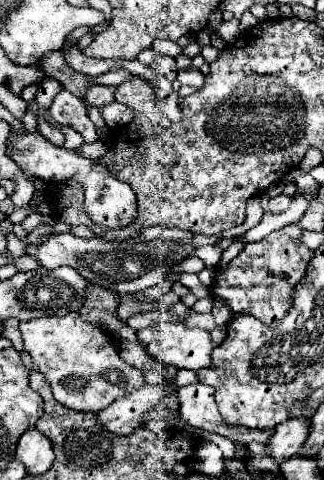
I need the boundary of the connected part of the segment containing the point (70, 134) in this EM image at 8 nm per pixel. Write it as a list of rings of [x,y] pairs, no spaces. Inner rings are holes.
[[[62,127],[61,131],[65,135],[65,143],[63,145],[64,148],[75,150],[84,143],[82,136],[72,128]]]

